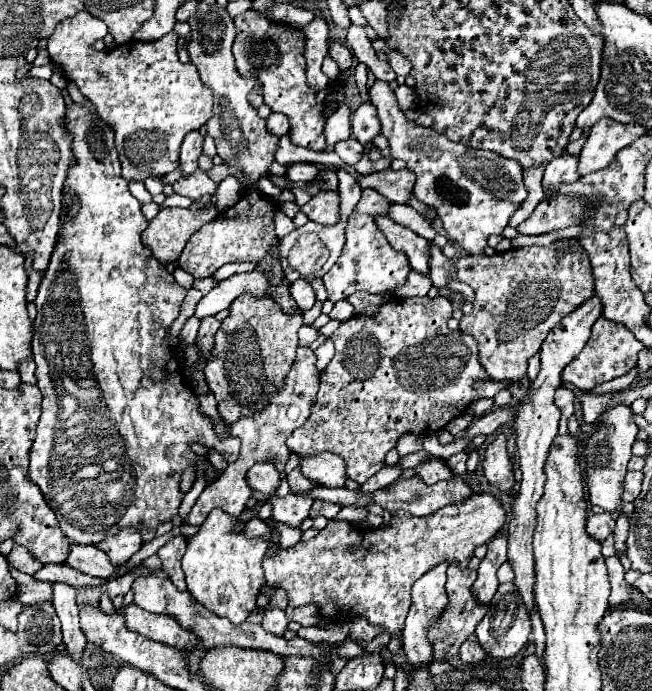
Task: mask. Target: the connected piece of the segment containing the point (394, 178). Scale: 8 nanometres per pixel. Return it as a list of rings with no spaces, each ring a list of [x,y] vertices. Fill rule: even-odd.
[[[352,167],[348,171],[360,181],[360,185],[366,189],[376,189],[388,203],[410,203],[422,217],[428,219],[430,207],[424,203],[418,203],[416,199],[410,199],[410,189],[414,187],[415,174],[408,167],[400,171],[378,171],[372,175],[358,175]]]

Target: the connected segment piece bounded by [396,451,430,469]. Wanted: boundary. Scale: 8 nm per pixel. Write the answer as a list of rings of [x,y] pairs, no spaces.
[[[416,451],[416,453],[410,453],[406,457],[400,457],[400,461],[396,463],[396,467],[404,467],[404,469],[414,469],[418,463],[422,463],[424,459],[428,459],[430,455],[426,451]]]

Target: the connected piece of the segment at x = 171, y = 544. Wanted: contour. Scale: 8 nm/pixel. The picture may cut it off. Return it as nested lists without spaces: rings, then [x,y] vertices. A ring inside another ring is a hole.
[[[178,535],[178,537],[170,539],[164,547],[158,549],[158,557],[162,559],[162,569],[168,573],[170,581],[180,591],[186,591],[184,573],[182,573],[182,567],[180,567],[180,559],[182,559],[182,555],[186,551],[186,543],[188,543],[188,539],[184,535]]]

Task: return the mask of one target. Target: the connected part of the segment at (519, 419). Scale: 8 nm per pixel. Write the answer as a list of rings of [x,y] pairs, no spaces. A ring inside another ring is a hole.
[[[594,295],[590,297],[586,303],[582,303],[578,309],[574,309],[572,313],[567,315],[556,325],[556,329],[552,329],[552,333],[548,333],[542,349],[540,349],[540,357],[542,357],[542,369],[538,373],[538,377],[530,383],[532,395],[528,399],[522,401],[518,415],[512,424],[512,429],[518,433],[518,461],[520,461],[520,469],[524,473],[524,479],[520,481],[520,491],[514,499],[512,505],[512,513],[508,519],[508,561],[514,567],[516,579],[514,583],[518,585],[520,595],[524,597],[524,603],[528,607],[528,611],[532,611],[532,601],[534,601],[534,593],[532,593],[532,581],[534,581],[534,573],[532,573],[532,565],[534,565],[534,557],[532,557],[532,533],[536,527],[536,503],[540,501],[542,493],[544,493],[544,483],[546,483],[546,475],[544,475],[544,463],[548,457],[548,449],[554,441],[554,437],[558,435],[558,421],[560,421],[560,409],[554,405],[554,391],[562,385],[562,369],[570,363],[566,359],[574,359],[580,349],[586,345],[586,341],[590,339],[590,329],[596,323],[596,319],[602,315],[602,301]]]

